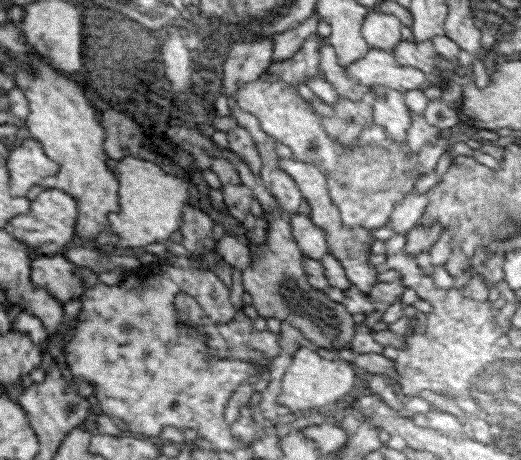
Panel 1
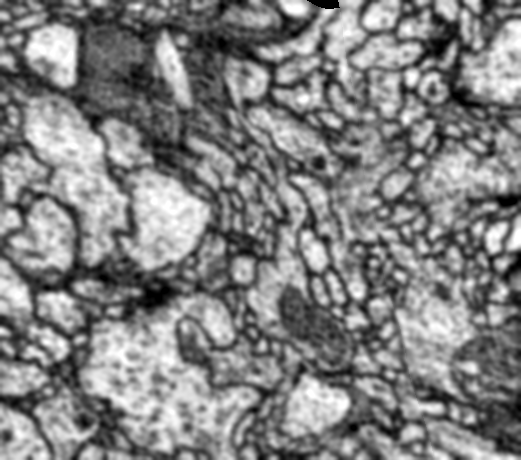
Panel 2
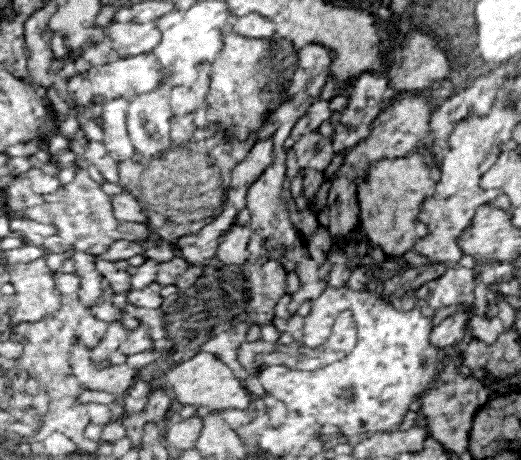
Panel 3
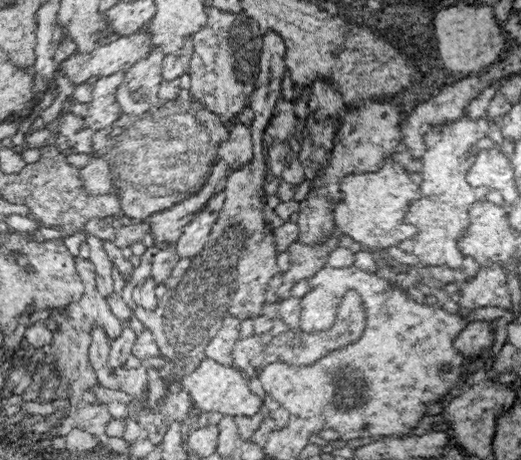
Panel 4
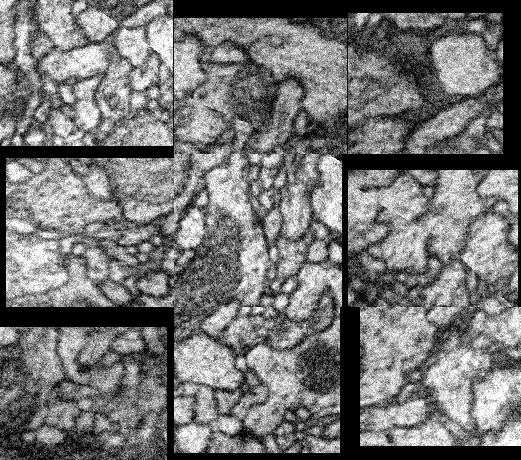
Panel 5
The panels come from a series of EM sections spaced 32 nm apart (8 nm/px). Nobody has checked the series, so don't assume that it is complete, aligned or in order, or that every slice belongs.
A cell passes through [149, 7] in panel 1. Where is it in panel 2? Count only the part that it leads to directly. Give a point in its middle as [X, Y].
[137, 6]

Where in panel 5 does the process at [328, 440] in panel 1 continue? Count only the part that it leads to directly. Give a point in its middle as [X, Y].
[180, 411]

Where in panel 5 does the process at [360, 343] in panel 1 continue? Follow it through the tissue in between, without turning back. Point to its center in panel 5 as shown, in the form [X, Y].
[131, 343]

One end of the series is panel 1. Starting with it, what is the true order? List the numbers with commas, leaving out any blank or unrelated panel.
1, 2, 3, 4, 5

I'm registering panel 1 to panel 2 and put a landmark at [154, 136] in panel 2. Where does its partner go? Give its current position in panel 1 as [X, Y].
[142, 127]

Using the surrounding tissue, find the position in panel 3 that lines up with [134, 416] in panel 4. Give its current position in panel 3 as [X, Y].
[112, 415]

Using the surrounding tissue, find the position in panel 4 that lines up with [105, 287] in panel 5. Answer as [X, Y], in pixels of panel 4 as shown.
[111, 300]

